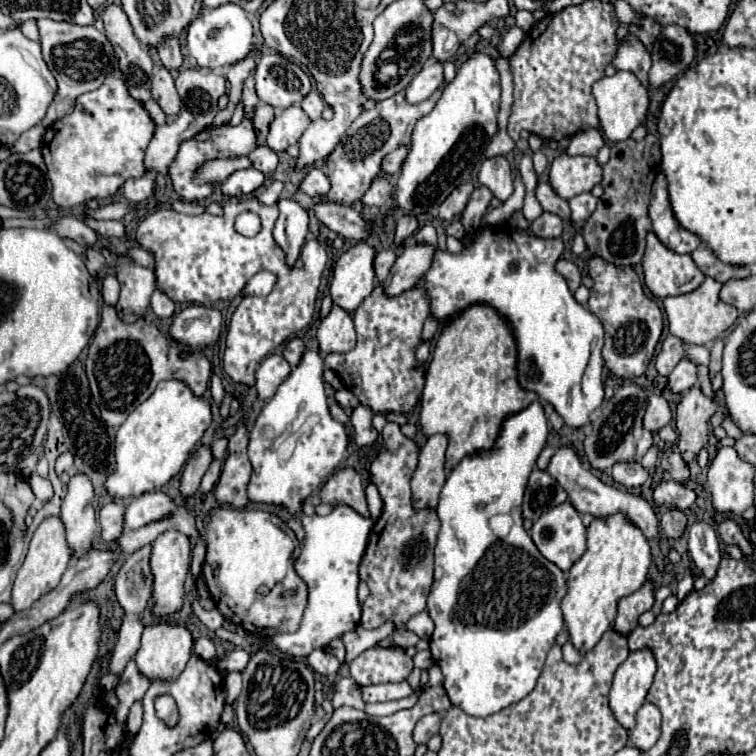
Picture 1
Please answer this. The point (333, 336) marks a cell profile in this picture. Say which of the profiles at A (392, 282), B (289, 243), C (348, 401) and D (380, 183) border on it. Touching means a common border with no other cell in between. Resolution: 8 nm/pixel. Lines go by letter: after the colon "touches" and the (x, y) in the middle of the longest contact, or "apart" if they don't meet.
A: apart
B: apart
C: apart
D: apart

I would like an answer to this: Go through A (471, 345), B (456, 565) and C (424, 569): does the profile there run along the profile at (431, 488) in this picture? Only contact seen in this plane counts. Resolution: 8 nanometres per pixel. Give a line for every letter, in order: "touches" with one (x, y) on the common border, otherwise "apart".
A: touches (446, 448)
B: touches (440, 491)
C: touches (411, 490)

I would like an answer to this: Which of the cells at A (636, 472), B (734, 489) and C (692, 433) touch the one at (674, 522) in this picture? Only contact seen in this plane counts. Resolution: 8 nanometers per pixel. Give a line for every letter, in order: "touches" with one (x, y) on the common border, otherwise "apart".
A: apart
B: apart
C: apart

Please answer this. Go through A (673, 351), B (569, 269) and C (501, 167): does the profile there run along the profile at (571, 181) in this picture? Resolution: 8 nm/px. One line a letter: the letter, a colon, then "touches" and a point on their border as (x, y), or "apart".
A: apart
B: apart
C: apart

